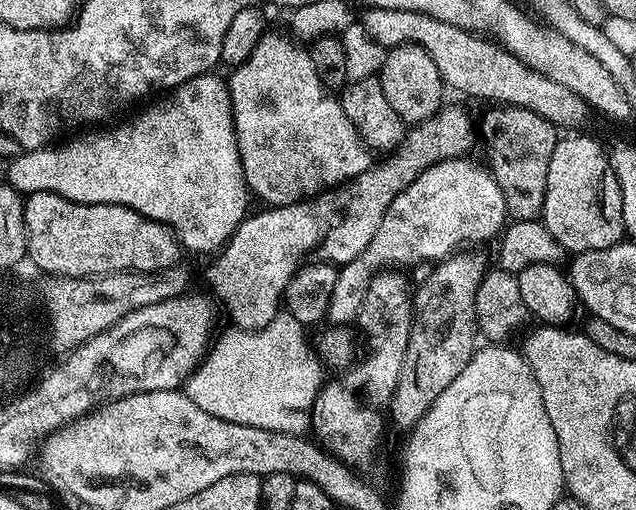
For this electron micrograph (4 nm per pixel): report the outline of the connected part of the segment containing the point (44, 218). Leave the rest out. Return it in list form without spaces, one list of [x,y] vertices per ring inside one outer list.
[[[50,191],[27,194],[24,218],[28,228],[28,257],[44,275],[98,277],[105,273],[154,273],[177,264],[182,246],[176,234],[162,221],[143,217],[125,205],[87,205]]]

